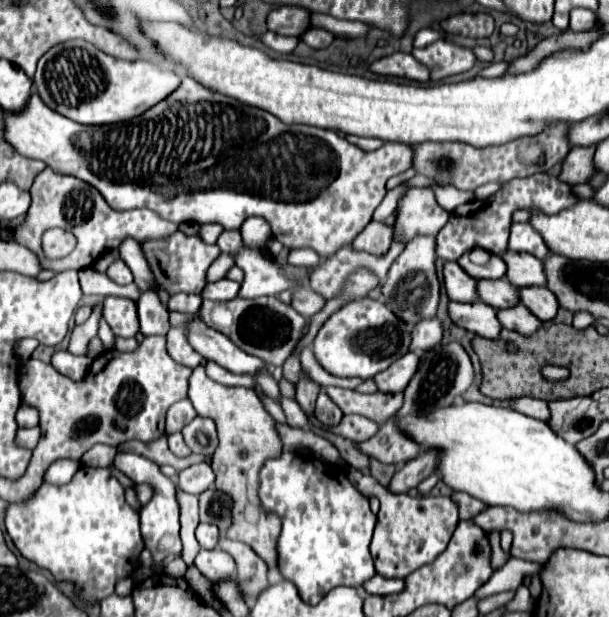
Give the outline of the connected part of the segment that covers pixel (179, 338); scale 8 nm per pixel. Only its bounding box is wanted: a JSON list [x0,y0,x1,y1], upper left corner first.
[168,327,204,367]

